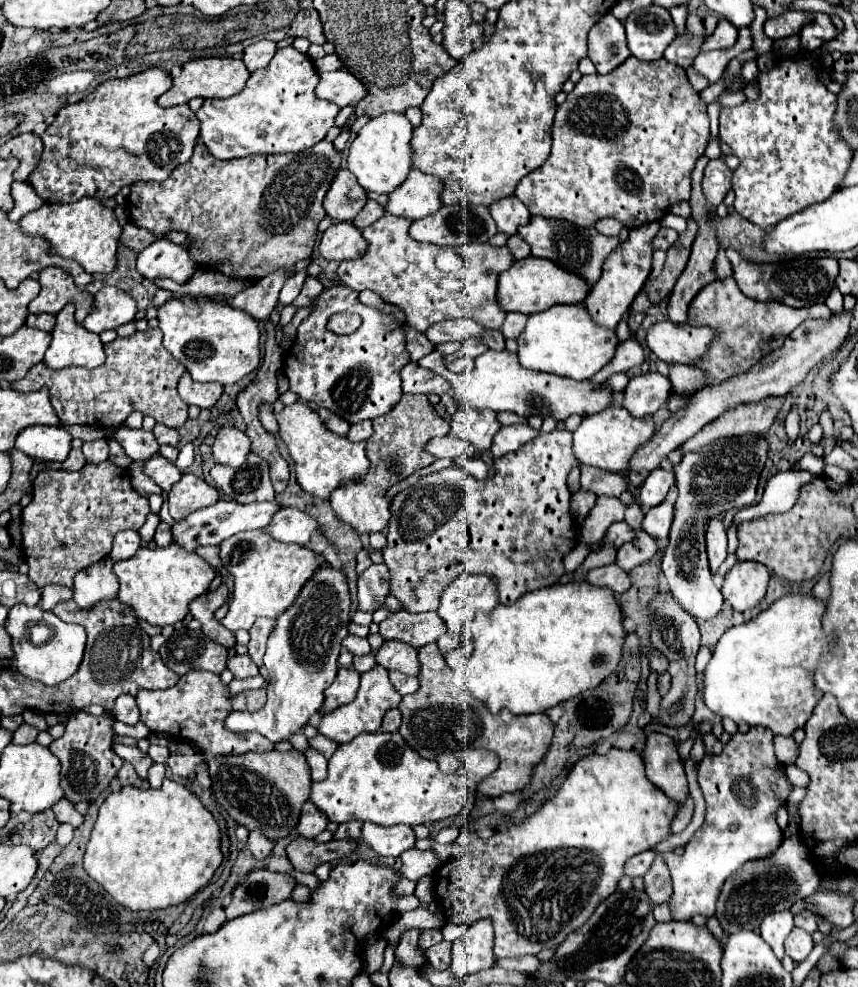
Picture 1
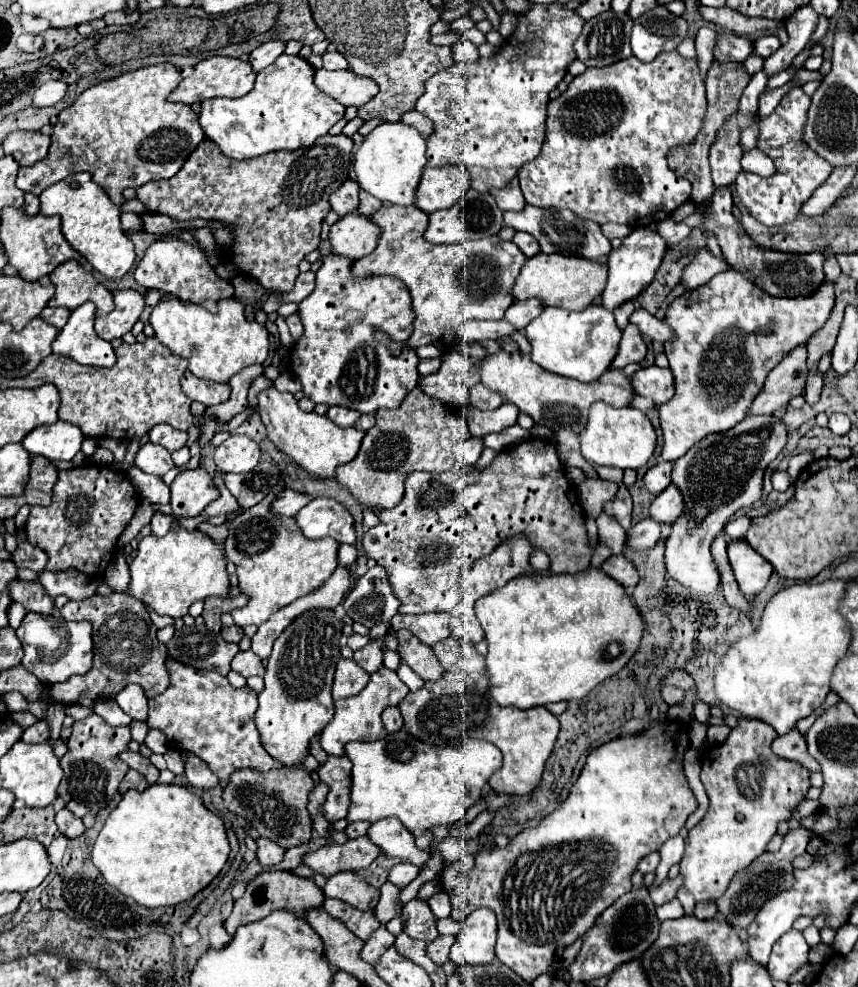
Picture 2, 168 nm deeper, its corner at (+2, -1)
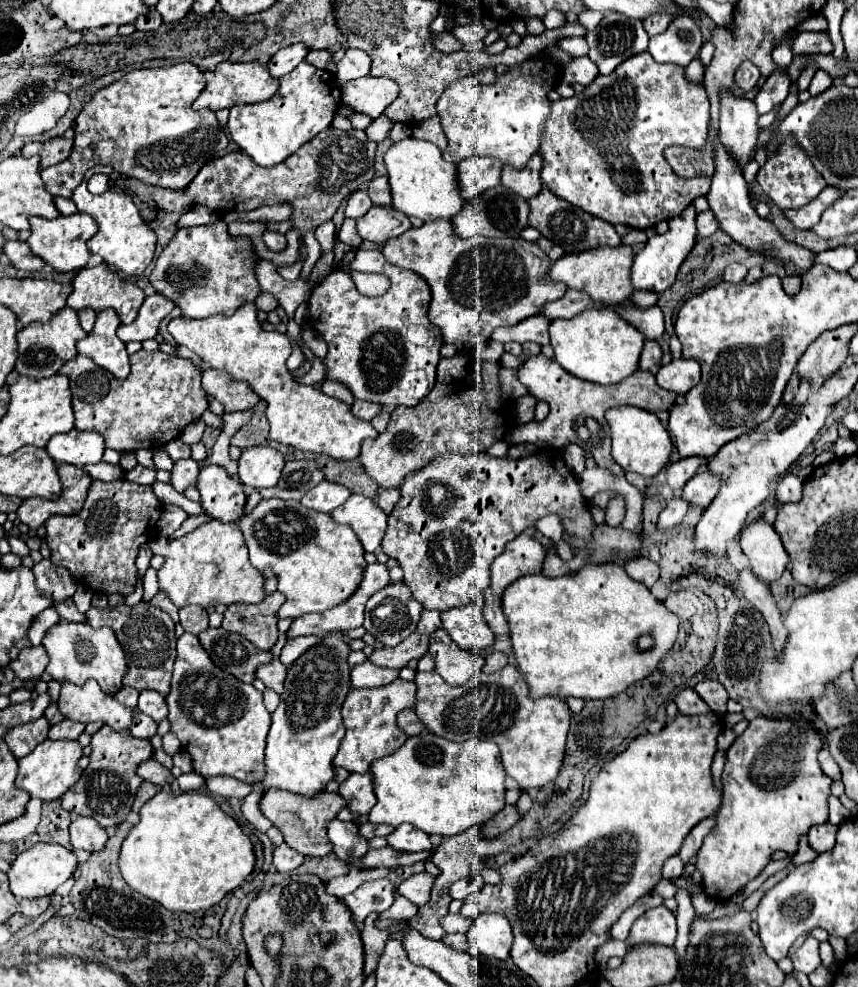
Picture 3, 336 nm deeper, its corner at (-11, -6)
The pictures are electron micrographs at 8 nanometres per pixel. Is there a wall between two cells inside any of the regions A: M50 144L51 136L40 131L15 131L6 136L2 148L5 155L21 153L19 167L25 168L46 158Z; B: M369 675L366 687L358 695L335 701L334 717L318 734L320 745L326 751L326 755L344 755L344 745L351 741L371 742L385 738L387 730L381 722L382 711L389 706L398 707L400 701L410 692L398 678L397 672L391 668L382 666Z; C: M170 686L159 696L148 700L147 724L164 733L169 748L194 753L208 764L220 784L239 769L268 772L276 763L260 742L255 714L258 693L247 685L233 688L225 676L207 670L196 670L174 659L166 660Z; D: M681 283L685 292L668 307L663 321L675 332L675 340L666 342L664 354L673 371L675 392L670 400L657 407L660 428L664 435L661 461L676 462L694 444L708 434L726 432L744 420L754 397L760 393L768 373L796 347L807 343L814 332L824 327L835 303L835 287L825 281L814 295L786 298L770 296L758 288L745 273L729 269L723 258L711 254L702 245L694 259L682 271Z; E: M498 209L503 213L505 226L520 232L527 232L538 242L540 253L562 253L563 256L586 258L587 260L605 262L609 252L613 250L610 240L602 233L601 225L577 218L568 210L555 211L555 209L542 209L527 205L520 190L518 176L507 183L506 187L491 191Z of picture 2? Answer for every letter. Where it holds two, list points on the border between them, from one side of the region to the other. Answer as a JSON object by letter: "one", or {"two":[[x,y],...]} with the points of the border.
{"A":"one","B":"one","C":"one","D":{"two":[[729,269],[720,271],[703,284],[685,291]]},"E":{"two":[[527,205],[520,211],[505,211],[503,213]]}}

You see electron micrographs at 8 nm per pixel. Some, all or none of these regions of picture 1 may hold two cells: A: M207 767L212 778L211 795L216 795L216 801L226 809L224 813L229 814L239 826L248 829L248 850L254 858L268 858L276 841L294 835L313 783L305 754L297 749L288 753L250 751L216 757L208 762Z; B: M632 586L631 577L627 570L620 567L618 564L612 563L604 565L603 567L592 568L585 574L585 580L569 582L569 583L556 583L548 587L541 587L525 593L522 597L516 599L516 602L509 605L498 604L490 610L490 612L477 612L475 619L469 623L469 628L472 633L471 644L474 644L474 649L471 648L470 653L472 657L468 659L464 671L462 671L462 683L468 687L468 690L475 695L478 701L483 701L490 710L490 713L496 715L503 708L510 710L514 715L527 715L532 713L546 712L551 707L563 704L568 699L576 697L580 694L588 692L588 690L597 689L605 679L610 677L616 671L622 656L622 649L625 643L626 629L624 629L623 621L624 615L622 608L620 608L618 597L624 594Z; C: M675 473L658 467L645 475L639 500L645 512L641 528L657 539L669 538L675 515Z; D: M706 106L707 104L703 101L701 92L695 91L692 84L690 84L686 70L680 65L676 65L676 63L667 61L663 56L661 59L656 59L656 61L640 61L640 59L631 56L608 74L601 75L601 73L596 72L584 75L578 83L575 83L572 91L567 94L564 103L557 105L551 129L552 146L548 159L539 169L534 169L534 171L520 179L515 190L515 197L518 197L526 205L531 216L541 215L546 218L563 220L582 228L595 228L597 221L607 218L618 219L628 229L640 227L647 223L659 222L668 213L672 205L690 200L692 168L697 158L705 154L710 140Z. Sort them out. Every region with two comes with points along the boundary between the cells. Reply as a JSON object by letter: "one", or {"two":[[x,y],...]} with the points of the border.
{"A":{"two":[[249,832],[258,829],[274,842]]},"B":{"two":[[585,580],[597,586],[608,587],[617,597]]},"C":{"two":[[673,486],[668,491],[664,500],[644,511]]},"D":"one"}

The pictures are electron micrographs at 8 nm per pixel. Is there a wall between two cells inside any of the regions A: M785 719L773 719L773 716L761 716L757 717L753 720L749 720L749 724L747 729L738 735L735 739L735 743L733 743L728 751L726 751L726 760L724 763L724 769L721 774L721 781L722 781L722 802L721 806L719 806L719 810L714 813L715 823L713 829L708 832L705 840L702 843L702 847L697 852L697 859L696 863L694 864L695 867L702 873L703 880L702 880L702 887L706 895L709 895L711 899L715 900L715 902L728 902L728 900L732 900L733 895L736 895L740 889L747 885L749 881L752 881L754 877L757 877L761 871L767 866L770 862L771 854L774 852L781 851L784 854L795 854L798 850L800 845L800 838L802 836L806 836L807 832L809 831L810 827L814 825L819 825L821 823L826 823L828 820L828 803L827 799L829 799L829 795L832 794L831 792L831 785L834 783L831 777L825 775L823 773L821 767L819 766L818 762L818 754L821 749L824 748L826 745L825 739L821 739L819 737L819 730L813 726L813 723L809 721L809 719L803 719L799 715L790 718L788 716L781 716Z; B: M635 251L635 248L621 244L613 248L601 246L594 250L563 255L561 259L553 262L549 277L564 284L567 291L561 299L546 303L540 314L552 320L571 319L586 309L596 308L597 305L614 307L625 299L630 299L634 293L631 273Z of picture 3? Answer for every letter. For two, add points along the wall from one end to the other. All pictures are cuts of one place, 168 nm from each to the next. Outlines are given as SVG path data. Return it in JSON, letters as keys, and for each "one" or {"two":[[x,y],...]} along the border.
{"A":"one","B":{"two":[[567,288],[581,289],[597,304]]}}

